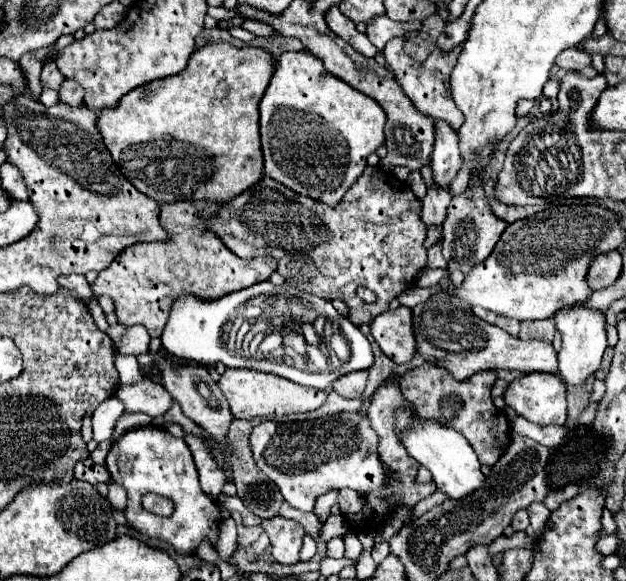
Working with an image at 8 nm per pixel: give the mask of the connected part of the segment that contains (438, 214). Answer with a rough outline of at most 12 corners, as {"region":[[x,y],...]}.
{"region":[[424,166],[422,178],[428,194],[422,200],[420,218],[426,226],[446,220],[452,196],[432,182],[432,168]]}

